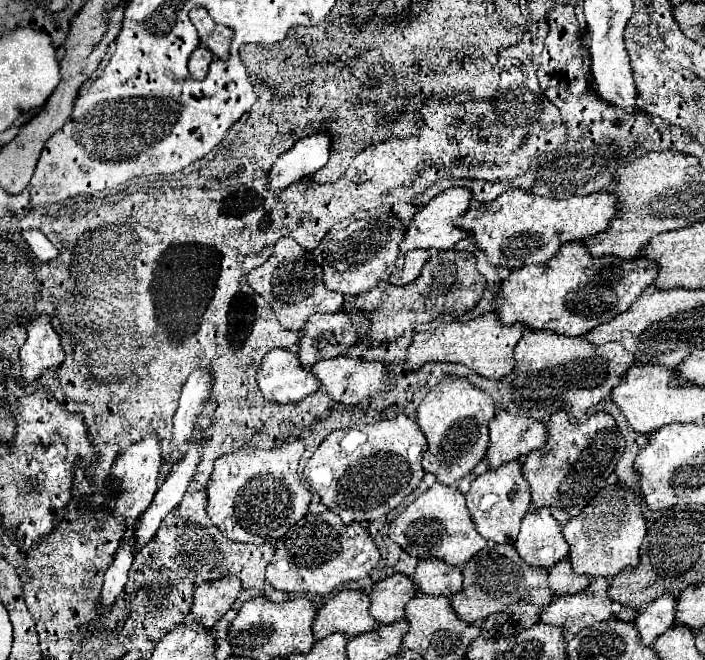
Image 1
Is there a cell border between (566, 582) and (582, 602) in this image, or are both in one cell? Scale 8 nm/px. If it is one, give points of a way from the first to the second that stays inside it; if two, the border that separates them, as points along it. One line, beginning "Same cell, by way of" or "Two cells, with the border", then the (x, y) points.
Two cells, with the border (555, 597), (581, 593), (581, 591), (584, 591), (585, 589), (587, 589), (587, 587), (589, 587), (592, 578)

